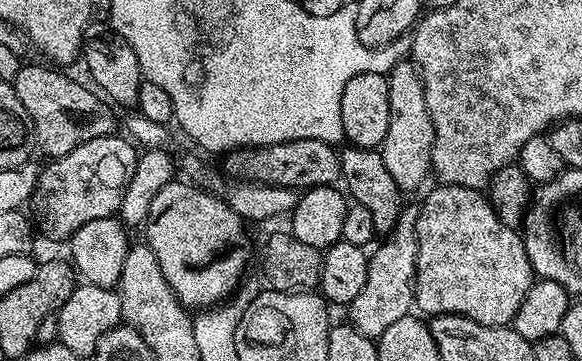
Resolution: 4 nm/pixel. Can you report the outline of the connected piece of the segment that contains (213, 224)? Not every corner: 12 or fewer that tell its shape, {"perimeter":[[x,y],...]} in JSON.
{"perimeter":[[175,178],[144,242],[187,310],[221,305],[250,260],[244,220]]}

